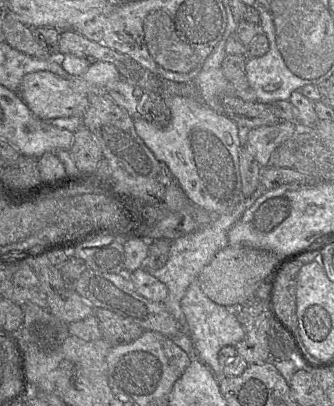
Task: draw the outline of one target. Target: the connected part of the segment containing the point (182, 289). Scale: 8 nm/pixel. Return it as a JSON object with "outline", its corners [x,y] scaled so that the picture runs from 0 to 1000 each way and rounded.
{"outline":[[[784,453],[781,458],[775,456],[775,466],[760,480],[728,490],[692,522],[677,522],[650,532],[626,557],[515,591],[512,616],[497,650],[476,665],[446,670],[446,675],[500,704],[503,727],[488,746],[500,766],[539,798],[539,818],[554,825],[566,828],[566,810],[554,778],[542,764],[542,739],[566,702],[593,682],[608,660],[629,648],[644,626],[683,606],[680,579],[692,559],[722,537],[728,525],[787,480],[793,470],[793,461],[784,458]]]}

